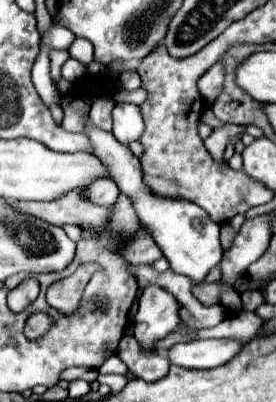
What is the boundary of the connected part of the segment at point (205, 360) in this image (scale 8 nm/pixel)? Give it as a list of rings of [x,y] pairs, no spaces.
[[[192,340],[192,342],[182,342],[174,344],[168,350],[168,358],[172,364],[178,364],[182,368],[218,368],[232,360],[240,348],[240,340]]]

